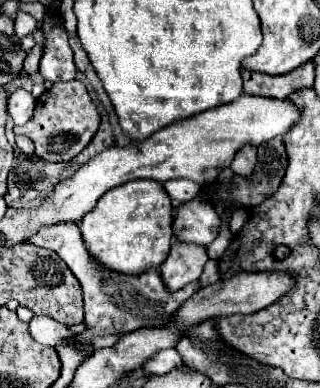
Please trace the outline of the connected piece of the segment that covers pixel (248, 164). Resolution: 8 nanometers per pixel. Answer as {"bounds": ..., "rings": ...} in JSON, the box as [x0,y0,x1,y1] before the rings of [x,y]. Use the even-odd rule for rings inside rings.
{"bounds":[231,146,257,176],"rings":[[[243,146],[241,150],[237,150],[233,162],[231,162],[231,170],[235,174],[241,176],[249,176],[253,172],[253,166],[257,162],[257,148],[255,146]]]}

